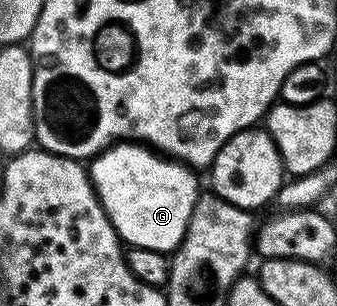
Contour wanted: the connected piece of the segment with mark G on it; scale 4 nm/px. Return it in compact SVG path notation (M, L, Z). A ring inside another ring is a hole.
M125 140L108 147L91 159L87 172L106 216L112 221L112 227L129 247L138 250L175 251L184 239L184 233L190 224L190 216L194 212L194 204L202 193L202 187L196 183L197 171L147 145Z

